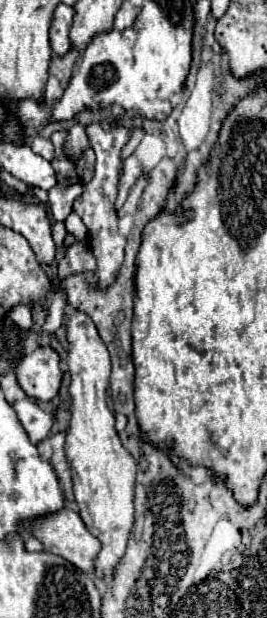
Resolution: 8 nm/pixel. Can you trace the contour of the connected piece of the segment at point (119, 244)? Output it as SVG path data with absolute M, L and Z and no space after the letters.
M92 124L86 128L86 134L90 136L92 150L96 154L96 168L94 168L94 178L84 186L84 194L76 198L74 202L74 212L82 218L82 222L88 226L88 246L92 248L96 260L98 260L98 284L106 288L106 284L114 282L114 276L118 274L118 268L122 266L124 260L124 246L126 238L118 234L118 220L116 220L116 210L114 210L114 200L116 200L116 186L118 178L122 172L122 160L120 160L120 150L130 138L130 130L116 126L116 128L106 128L102 124Z

